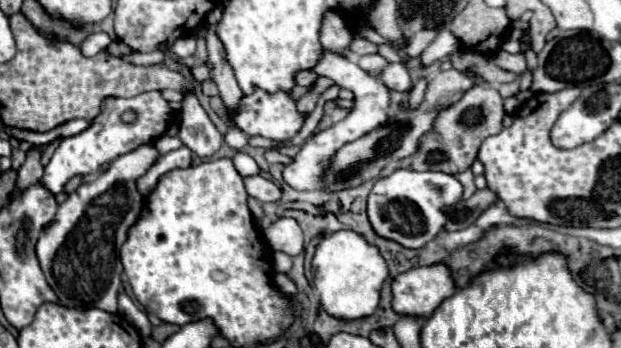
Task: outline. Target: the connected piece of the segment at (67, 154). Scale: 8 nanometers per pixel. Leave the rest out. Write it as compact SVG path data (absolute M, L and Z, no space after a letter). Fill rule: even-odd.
M146 92L146 94L138 94L134 98L106 98L102 102L100 116L92 122L92 126L88 130L84 130L78 136L70 136L70 138L60 140L52 160L44 168L40 184L46 186L46 190L50 190L50 194L56 196L64 190L64 184L72 176L92 174L92 172L100 170L100 166L112 162L114 158L128 154L136 146L156 142L166 132L170 122L172 122L172 116L170 116L168 102L162 98L160 92ZM126 110L136 112L136 122L128 124L122 120L122 114Z

